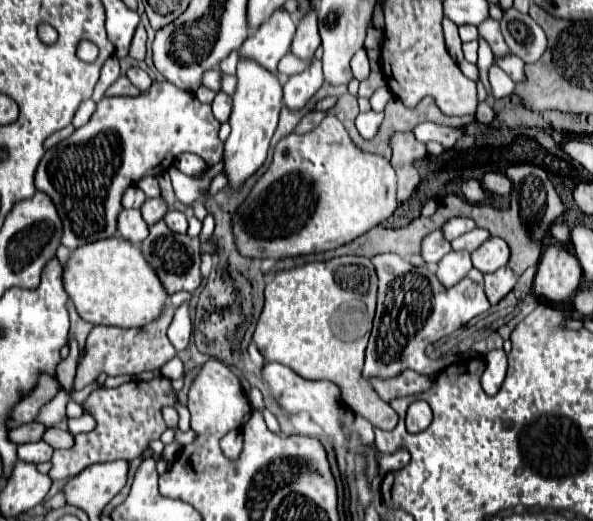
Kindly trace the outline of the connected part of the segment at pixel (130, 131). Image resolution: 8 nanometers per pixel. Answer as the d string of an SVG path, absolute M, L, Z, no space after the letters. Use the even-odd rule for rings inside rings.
M157 82L149 92L143 92L135 98L101 98L91 120L77 128L69 138L47 150L35 172L37 190L53 198L53 204L63 220L63 246L75 250L83 244L113 236L117 232L117 216L123 210L121 198L125 190L145 176L159 176L161 164L165 172L181 152L193 152L199 154L207 164L217 164L223 150L223 142L219 140L217 132L219 122L213 118L211 106L201 104L191 92L183 92L171 82Z

